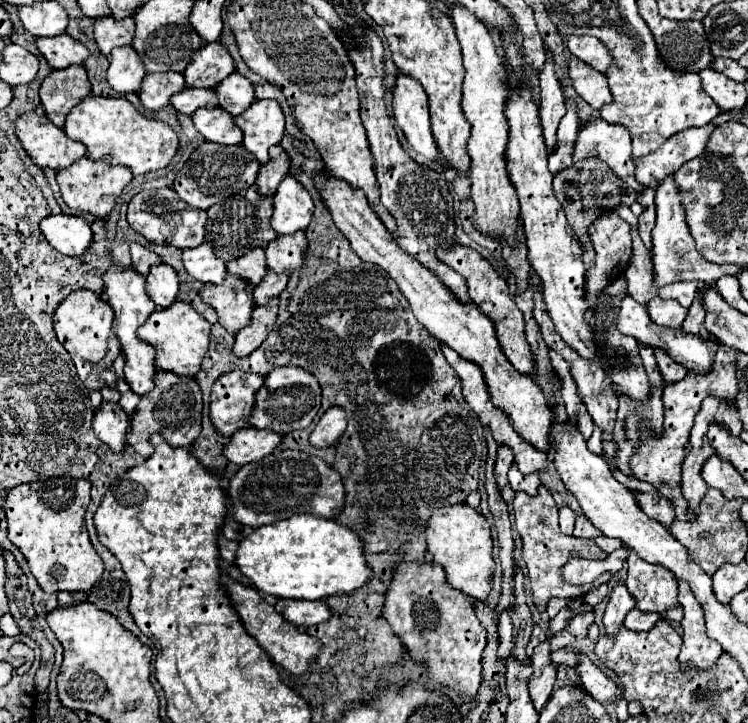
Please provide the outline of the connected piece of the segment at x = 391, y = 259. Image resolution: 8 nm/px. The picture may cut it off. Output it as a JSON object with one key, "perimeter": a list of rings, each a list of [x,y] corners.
{"perimeter":[[[316,178],[316,188],[320,190],[334,224],[338,230],[348,238],[352,244],[354,252],[364,260],[378,264],[382,270],[390,274],[390,278],[398,284],[400,292],[406,296],[410,302],[410,308],[414,316],[426,326],[426,330],[438,338],[440,342],[446,342],[452,350],[456,350],[462,358],[478,364],[486,376],[488,390],[494,398],[494,404],[504,408],[518,430],[518,434],[534,444],[538,450],[550,450],[550,434],[552,434],[552,422],[554,422],[554,412],[552,406],[548,404],[542,388],[526,374],[520,374],[518,370],[512,368],[510,360],[504,356],[504,350],[496,338],[494,322],[486,318],[478,306],[464,306],[458,304],[454,294],[426,268],[422,266],[416,258],[406,254],[396,242],[394,236],[388,232],[388,228],[382,224],[382,220],[376,216],[376,212],[370,208],[366,202],[366,196],[362,190],[350,188],[344,180],[324,180]]]}

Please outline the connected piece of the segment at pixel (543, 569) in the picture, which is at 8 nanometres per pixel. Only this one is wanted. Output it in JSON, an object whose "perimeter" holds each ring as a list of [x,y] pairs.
{"perimeter":[[[540,486],[536,496],[530,494],[522,494],[516,492],[514,496],[514,504],[512,504],[514,516],[516,516],[516,528],[522,536],[522,544],[524,544],[524,562],[526,562],[526,570],[528,570],[528,578],[530,578],[530,590],[532,590],[532,598],[534,604],[538,606],[538,610],[544,610],[550,598],[572,598],[572,596],[584,596],[590,588],[596,588],[602,582],[608,582],[608,576],[600,576],[596,582],[592,584],[584,584],[584,586],[570,586],[562,580],[560,576],[560,568],[570,560],[570,558],[590,558],[590,560],[602,560],[606,554],[594,544],[594,540],[584,540],[584,538],[574,538],[574,536],[566,536],[560,532],[558,526],[558,518],[554,516],[554,498],[548,492],[548,488]]]}

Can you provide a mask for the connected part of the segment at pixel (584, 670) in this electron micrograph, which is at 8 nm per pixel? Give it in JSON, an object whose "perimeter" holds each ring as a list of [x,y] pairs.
{"perimeter":[[[588,656],[580,658],[580,664],[576,666],[578,676],[582,686],[604,706],[614,704],[616,698],[620,696],[620,686],[616,684],[614,678],[604,674]]]}

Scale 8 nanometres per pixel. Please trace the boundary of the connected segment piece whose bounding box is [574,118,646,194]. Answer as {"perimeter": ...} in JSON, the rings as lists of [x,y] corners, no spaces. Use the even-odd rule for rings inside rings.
{"perimeter":[[[592,118],[588,124],[584,124],[576,140],[574,162],[590,156],[600,156],[602,160],[606,160],[612,172],[628,188],[636,188],[638,194],[642,194],[642,190],[646,188],[634,178],[632,144],[626,128],[612,126],[600,118]]]}

